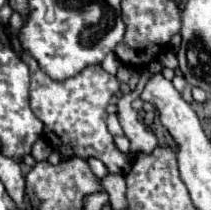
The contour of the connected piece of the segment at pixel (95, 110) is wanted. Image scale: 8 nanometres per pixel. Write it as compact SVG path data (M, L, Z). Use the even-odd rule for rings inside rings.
M23 51L21 57L31 73L31 87L29 87L29 103L33 113L43 121L43 135L49 139L55 151L59 151L63 157L97 157L101 159L111 173L125 175L131 169L131 157L117 151L113 145L113 135L107 131L107 105L109 99L119 91L117 77L103 71L99 65L87 67L79 75L67 79L67 81L53 81L49 79L37 65L37 61Z

